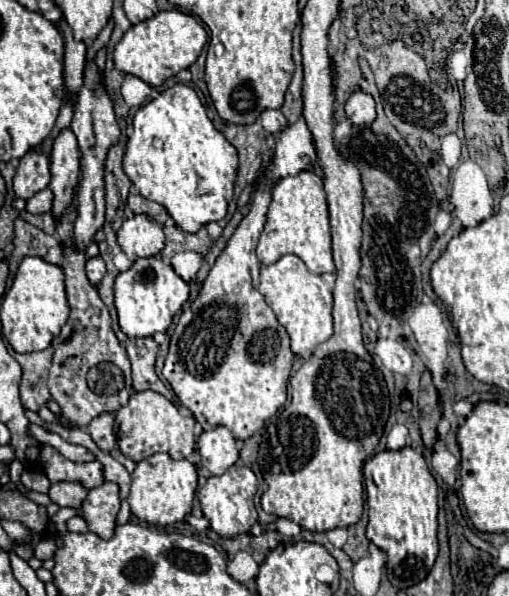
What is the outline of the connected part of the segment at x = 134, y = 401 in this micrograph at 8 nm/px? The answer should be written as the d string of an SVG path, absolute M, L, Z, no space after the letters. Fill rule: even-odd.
M141 391L133 393L117 413L117 445L125 457L131 461L143 461L153 453L169 453L173 459L187 459L195 449L195 419L183 417L177 407L163 395L155 391Z

